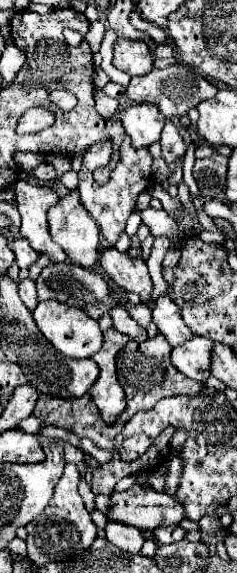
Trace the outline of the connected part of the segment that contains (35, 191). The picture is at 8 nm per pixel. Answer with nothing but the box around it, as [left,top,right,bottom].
[16,180,68,262]

